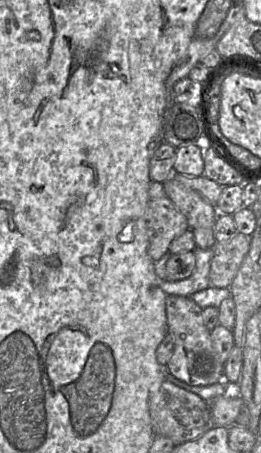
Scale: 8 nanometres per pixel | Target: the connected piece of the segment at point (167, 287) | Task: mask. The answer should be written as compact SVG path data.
M196 247L193 252L196 256L196 266L188 278L178 281L168 281L156 274L158 283L166 295L190 297L194 293L210 287L209 273L213 249L203 250Z

